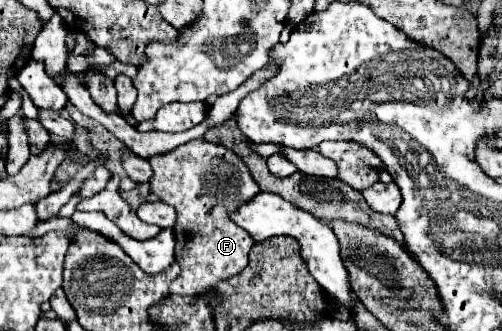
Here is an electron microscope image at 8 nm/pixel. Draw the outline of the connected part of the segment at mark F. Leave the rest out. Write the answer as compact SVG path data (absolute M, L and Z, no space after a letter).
M198 138L168 154L152 156L150 164L154 170L150 178L150 192L176 210L174 236L180 274L170 284L170 294L204 294L218 282L240 274L248 266L248 252L254 240L246 230L232 222L230 214L260 192L244 160L226 146Z

